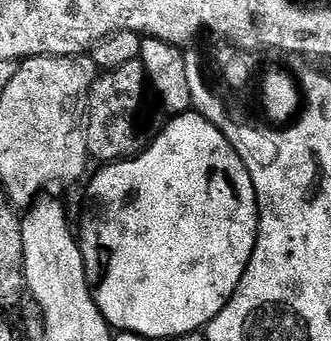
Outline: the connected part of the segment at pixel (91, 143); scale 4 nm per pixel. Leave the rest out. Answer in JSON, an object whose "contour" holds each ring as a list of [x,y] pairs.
{"contour":[[[141,58],[120,65],[120,69],[102,71],[99,74],[97,81],[94,83],[94,88],[90,90],[88,118],[84,123],[86,128],[86,153],[91,160],[99,159],[99,164],[109,165],[129,159],[139,150],[138,139],[134,136],[134,118],[137,117],[138,110],[142,107],[142,94],[145,91],[148,91],[148,80]]]}

